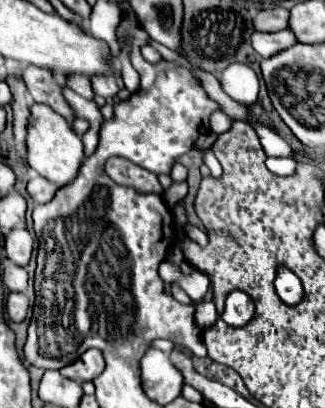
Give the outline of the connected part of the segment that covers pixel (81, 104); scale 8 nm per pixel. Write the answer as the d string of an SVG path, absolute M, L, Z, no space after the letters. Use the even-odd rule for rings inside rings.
M63 85L63 97L65 101L69 103L69 107L73 109L75 117L81 117L81 119L87 119L89 125L91 125L91 139L83 139L83 145L85 145L85 157L89 157L95 147L97 147L97 141L99 141L99 129L103 125L103 115L97 107L95 101L87 101L83 99L81 95L77 95L75 91L71 91L67 85Z

